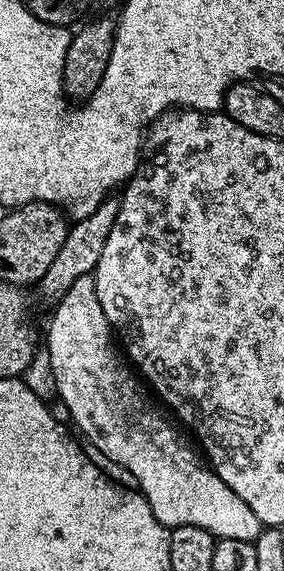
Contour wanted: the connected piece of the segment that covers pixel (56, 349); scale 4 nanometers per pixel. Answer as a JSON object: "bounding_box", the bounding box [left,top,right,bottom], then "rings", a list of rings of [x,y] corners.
{"bounding_box":[46,275,262,543],"rings":[[[92,275],[78,277],[78,281],[74,281],[60,302],[55,304],[53,311],[56,312],[48,323],[46,350],[50,365],[53,366],[56,395],[59,401],[61,399],[64,402],[69,417],[76,422],[75,430],[85,440],[88,438],[110,462],[125,467],[136,478],[135,486],[146,497],[154,517],[158,517],[163,527],[171,529],[182,525],[198,525],[198,529],[206,529],[217,539],[255,543],[262,525],[254,509],[250,509],[250,505],[246,505],[246,501],[242,501],[242,497],[238,497],[238,493],[234,493],[234,489],[230,489],[230,485],[226,485],[226,481],[216,475],[193,444],[193,448],[188,444],[189,436],[169,418],[143,378],[122,354],[110,321],[106,321],[106,313],[102,313],[102,301],[98,301],[95,278]]]}

